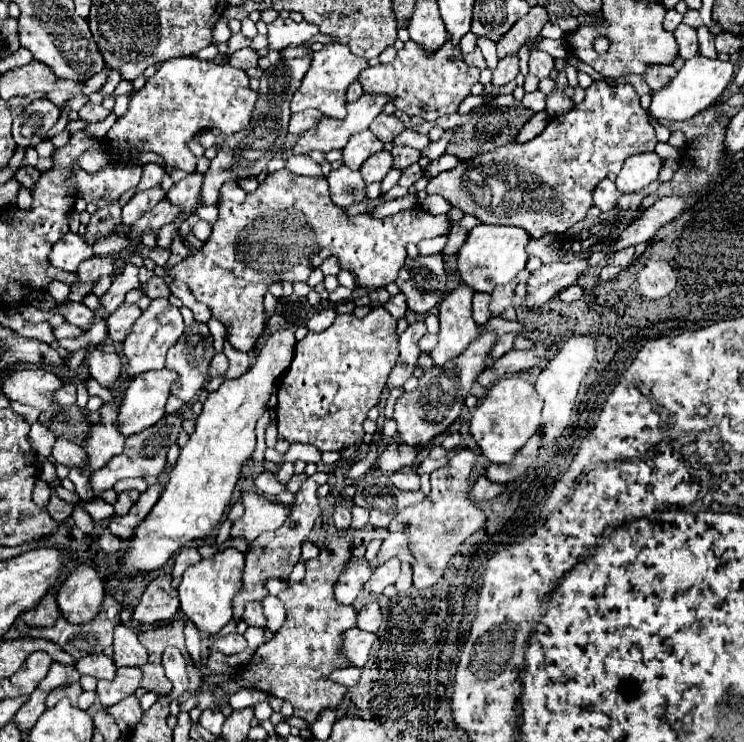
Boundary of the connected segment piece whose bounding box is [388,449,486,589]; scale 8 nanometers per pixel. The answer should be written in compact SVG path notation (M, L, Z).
M468 449L456 451L450 457L448 465L432 471L430 495L422 503L402 509L398 515L394 515L392 523L388 525L390 531L404 531L410 539L410 549L416 557L416 561L412 563L416 589L432 587L446 571L448 561L456 555L458 547L472 533L476 533L486 521L486 515L480 511L480 507L468 495L468 487L470 487L468 477L470 477L474 465L476 465L476 457L472 451L468 451Z

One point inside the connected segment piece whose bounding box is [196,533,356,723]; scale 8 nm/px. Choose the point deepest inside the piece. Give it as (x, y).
(294, 666)

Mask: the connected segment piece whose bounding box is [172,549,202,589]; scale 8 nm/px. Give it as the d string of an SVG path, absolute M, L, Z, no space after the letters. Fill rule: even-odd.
M182 549L176 555L174 569L172 569L172 585L174 585L174 589L180 585L180 579L182 579L182 573L186 571L186 567L190 567L190 565L194 565L198 561L202 561L202 557L200 557L200 553L196 549Z

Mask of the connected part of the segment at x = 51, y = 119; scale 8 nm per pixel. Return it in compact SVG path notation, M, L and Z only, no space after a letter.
M48 99L32 101L12 125L12 137L20 147L38 145L60 119L60 109Z

